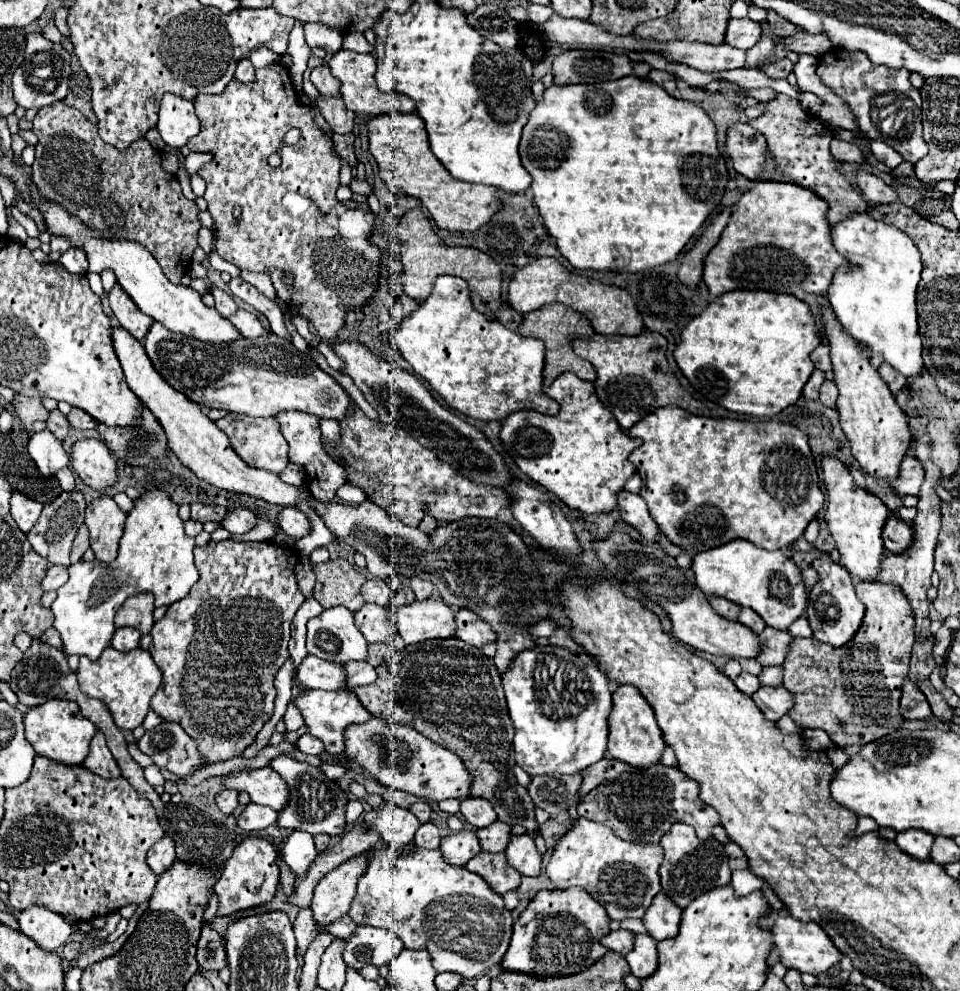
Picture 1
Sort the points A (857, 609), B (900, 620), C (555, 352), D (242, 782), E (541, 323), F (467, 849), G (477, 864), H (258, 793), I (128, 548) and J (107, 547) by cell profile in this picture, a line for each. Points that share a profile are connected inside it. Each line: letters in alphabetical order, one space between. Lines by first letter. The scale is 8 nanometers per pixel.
A
B
C E
D H
F
G
I
J

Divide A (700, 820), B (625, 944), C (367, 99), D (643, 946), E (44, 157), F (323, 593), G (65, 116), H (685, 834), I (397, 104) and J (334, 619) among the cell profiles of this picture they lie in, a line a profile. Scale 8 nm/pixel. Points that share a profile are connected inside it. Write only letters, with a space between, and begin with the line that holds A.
A
B
C I
D
E G
F
H
J

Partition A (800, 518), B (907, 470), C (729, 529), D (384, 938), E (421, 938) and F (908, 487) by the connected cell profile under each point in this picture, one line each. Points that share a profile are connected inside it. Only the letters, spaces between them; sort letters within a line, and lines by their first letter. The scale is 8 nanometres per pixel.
A C
B F
D
E

